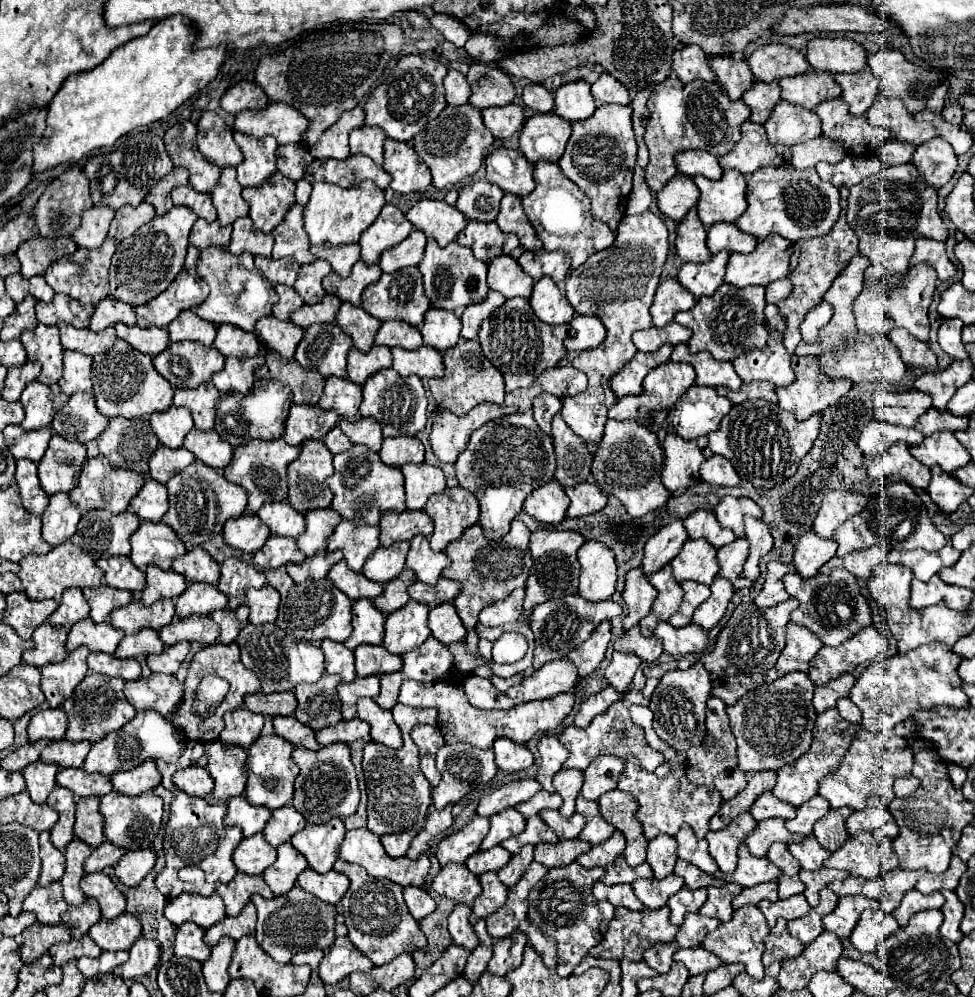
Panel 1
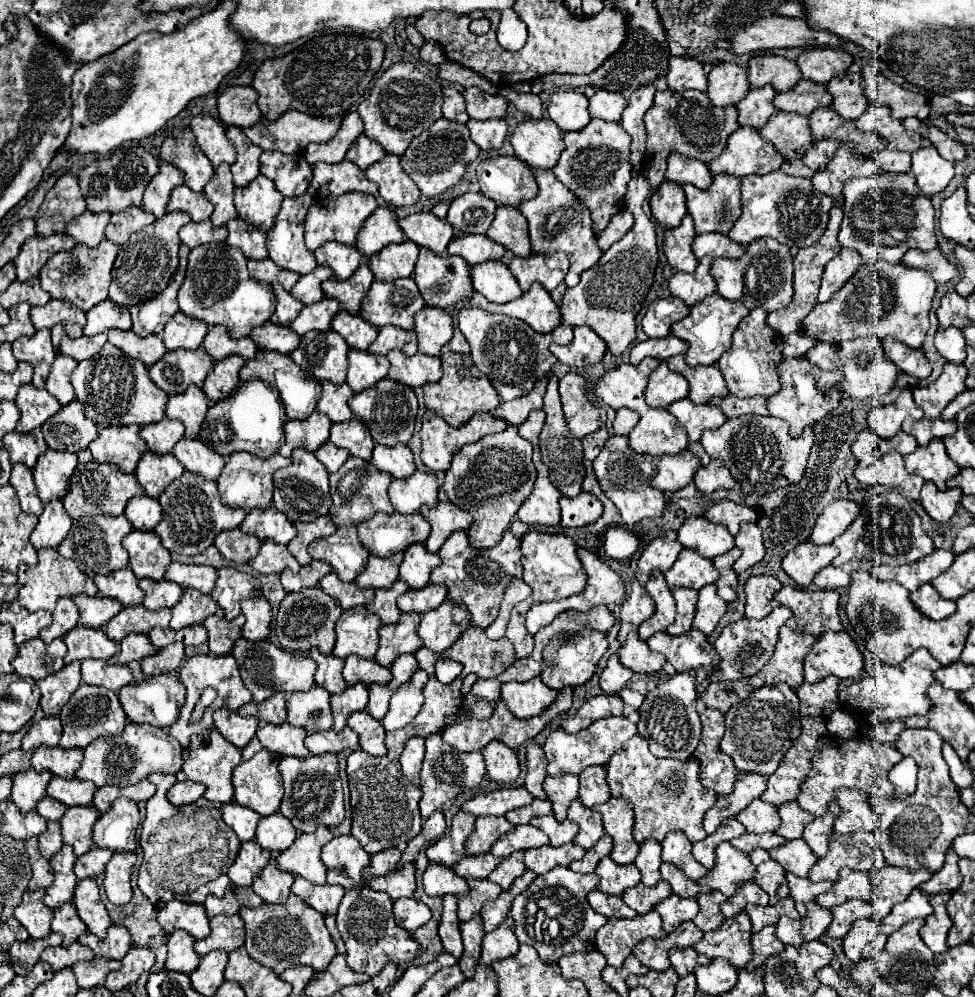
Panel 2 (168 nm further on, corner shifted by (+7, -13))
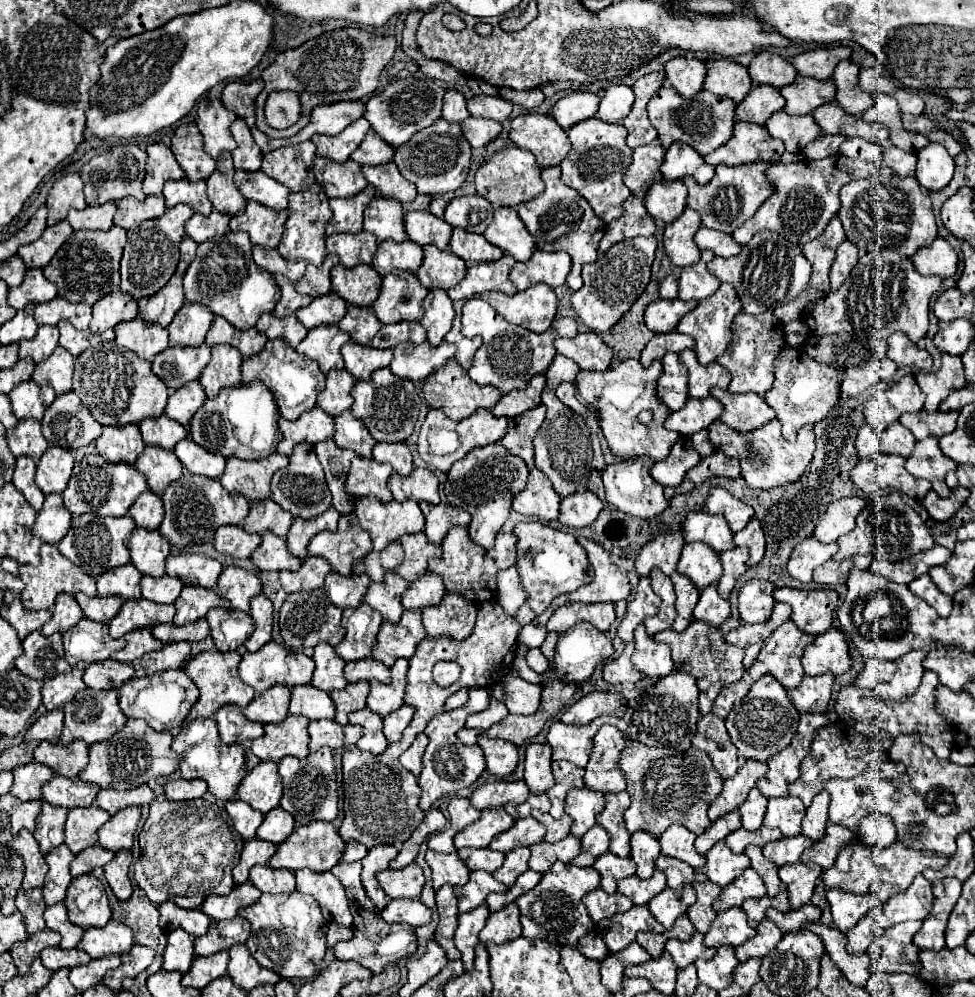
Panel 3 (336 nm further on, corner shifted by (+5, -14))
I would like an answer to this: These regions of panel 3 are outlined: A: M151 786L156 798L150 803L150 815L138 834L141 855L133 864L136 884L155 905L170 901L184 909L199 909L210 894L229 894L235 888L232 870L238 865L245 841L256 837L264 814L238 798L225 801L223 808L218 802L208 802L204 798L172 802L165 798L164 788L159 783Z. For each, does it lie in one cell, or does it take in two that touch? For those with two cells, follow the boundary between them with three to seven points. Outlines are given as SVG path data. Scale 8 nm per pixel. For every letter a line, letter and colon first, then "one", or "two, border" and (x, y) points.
A: two, border (225, 807), (224, 809), (234, 831), (244, 841)

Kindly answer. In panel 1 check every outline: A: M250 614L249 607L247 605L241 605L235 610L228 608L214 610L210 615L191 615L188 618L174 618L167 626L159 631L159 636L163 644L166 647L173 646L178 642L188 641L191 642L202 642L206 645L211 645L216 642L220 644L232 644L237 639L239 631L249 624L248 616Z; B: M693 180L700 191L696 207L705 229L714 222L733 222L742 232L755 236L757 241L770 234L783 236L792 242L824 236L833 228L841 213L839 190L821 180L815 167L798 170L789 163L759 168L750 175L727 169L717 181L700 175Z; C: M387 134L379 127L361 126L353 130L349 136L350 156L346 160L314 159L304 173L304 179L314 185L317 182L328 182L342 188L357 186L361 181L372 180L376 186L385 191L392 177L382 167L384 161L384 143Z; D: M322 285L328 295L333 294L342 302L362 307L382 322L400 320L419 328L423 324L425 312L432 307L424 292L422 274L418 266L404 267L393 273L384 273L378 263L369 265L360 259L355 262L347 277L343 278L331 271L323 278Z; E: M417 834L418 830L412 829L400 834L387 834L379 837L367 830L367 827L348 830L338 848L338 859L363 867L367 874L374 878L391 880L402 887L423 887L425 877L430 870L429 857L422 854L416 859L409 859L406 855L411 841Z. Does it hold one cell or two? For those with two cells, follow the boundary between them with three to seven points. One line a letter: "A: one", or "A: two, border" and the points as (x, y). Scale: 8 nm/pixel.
A: two, border (210, 615), (218, 628), (217, 641)
B: two, border (746, 175), (744, 195), (746, 207), (738, 216), (736, 222)
C: two, border (350, 154), (366, 155), (381, 165)
D: two, border (383, 272), (377, 280), (362, 292), (361, 306)
E: two, border (380, 837), (381, 846), (390, 857), (394, 858), (405, 855)

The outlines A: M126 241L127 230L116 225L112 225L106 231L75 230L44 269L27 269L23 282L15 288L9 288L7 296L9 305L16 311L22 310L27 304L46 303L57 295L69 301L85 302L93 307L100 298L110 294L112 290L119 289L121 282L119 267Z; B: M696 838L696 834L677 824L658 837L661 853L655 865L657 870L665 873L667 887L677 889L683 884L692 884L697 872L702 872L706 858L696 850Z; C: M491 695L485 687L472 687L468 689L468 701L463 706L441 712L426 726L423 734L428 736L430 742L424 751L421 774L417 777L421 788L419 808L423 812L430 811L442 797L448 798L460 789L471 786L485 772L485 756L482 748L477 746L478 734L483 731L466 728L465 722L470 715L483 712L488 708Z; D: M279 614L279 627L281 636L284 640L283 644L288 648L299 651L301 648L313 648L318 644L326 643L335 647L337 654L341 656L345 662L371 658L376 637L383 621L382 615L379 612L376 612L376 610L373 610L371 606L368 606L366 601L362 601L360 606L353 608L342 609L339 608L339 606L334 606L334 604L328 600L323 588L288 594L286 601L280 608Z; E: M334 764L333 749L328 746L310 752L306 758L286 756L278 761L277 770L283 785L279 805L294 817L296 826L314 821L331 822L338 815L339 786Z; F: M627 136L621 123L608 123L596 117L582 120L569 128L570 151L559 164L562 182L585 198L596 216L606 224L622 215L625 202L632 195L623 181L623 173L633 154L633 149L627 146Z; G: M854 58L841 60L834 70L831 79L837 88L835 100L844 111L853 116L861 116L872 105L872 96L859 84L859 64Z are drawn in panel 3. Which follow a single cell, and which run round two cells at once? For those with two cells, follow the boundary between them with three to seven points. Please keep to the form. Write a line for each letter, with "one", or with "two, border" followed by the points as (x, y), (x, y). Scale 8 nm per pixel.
A: two, border (43, 269), (43, 275), (56, 287), (57, 294)
B: two, border (661, 854), (681, 859), (698, 871)
C: two, border (465, 727), (456, 736), (463, 743), (476, 745)
D: two, border (343, 609), (341, 625), (345, 630), (345, 634), (335, 647)
E: one
F: one
G: one

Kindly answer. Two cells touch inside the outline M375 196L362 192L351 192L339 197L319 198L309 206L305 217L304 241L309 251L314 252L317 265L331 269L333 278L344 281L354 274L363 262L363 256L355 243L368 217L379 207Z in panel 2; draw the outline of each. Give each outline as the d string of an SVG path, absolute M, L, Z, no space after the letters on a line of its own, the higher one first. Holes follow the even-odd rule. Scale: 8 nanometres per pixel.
M351 192L339 197L319 198L309 206L305 217L304 241L309 251L319 249L324 243L337 241L337 244L355 246L368 217L379 207L375 196L362 192Z
M337 241L324 243L314 251L314 257L317 265L330 268L338 281L349 279L364 261L356 246L337 244Z

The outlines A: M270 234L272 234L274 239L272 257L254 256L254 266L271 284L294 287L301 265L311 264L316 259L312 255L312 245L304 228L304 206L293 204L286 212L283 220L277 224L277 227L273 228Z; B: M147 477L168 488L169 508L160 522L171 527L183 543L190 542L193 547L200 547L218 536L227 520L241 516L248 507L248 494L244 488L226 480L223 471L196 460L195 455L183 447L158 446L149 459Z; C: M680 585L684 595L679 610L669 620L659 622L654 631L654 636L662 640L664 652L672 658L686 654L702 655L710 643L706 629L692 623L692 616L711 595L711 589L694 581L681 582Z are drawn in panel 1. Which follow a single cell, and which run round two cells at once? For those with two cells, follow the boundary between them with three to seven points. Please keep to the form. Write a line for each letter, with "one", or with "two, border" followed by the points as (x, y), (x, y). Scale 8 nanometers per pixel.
A: two, border (272, 257), (291, 258), (300, 265)
B: two, border (195, 460), (175, 473), (166, 484)
C: two, border (666, 621), (675, 627), (691, 623)

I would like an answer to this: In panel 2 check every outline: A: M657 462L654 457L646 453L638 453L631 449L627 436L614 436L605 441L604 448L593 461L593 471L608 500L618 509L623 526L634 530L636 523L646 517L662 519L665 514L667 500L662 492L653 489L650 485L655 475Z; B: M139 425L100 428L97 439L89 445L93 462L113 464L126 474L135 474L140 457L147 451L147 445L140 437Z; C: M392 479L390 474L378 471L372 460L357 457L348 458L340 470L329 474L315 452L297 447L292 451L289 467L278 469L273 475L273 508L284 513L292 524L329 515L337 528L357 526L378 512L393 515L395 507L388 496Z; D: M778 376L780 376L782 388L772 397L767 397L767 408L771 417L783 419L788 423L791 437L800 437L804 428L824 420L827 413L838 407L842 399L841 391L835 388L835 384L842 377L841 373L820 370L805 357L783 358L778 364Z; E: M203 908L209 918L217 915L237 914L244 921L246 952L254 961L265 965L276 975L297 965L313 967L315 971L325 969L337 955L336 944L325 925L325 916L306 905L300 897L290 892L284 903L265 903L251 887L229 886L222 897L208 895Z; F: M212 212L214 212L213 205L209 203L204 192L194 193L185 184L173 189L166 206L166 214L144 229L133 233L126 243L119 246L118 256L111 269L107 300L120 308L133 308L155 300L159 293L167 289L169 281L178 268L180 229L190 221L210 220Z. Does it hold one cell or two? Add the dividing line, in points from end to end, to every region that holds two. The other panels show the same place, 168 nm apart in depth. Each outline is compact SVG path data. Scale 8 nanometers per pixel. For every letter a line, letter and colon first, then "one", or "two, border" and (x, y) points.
A: one
B: one
C: two, border (329, 474), (328, 491), (331, 500), (328, 510), (329, 514)
D: one
E: two, border (264, 904), (257, 907), (244, 905), (237, 914)
F: two, border (166, 212), (180, 210), (185, 212), (191, 220)

